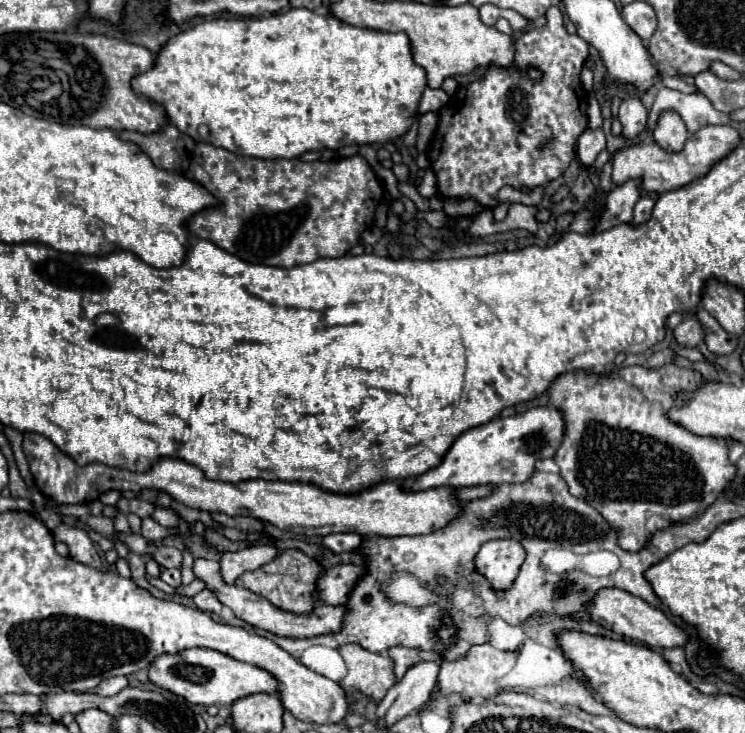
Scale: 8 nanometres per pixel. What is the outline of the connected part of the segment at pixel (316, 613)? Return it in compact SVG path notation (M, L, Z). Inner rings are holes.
M195 559L193 561L193 573L197 579L201 579L205 583L205 587L209 591L213 591L219 601L227 607L233 609L233 613L237 617L241 617L243 621L247 621L249 625L253 627L259 627L259 629L265 629L265 631L271 631L275 635L281 635L281 637L299 637L299 639L307 639L307 637L315 637L315 635L323 635L323 633L335 633L343 627L343 613L345 613L345 607L331 607L331 605L317 605L313 607L313 611L309 615L293 615L289 611L281 611L279 607L275 607L273 603L269 603L265 597L245 589L245 587L237 587L237 585L229 585L223 581L221 577L221 569L219 569L219 563L217 561L207 561L207 559Z

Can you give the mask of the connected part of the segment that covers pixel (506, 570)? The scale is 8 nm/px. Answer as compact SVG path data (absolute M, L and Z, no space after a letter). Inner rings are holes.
M495 539L481 547L475 557L477 569L489 579L493 589L507 589L515 581L525 561L525 549L515 539Z

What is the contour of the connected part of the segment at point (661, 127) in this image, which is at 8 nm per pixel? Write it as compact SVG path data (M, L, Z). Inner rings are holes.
M661 111L657 127L653 131L655 143L661 145L665 151L681 151L687 141L687 127L677 111Z

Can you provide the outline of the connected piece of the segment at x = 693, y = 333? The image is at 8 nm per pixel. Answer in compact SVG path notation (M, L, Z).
M685 317L673 331L673 337L677 341L679 347L697 347L703 337L705 337L705 331L701 327L701 323L693 317Z

